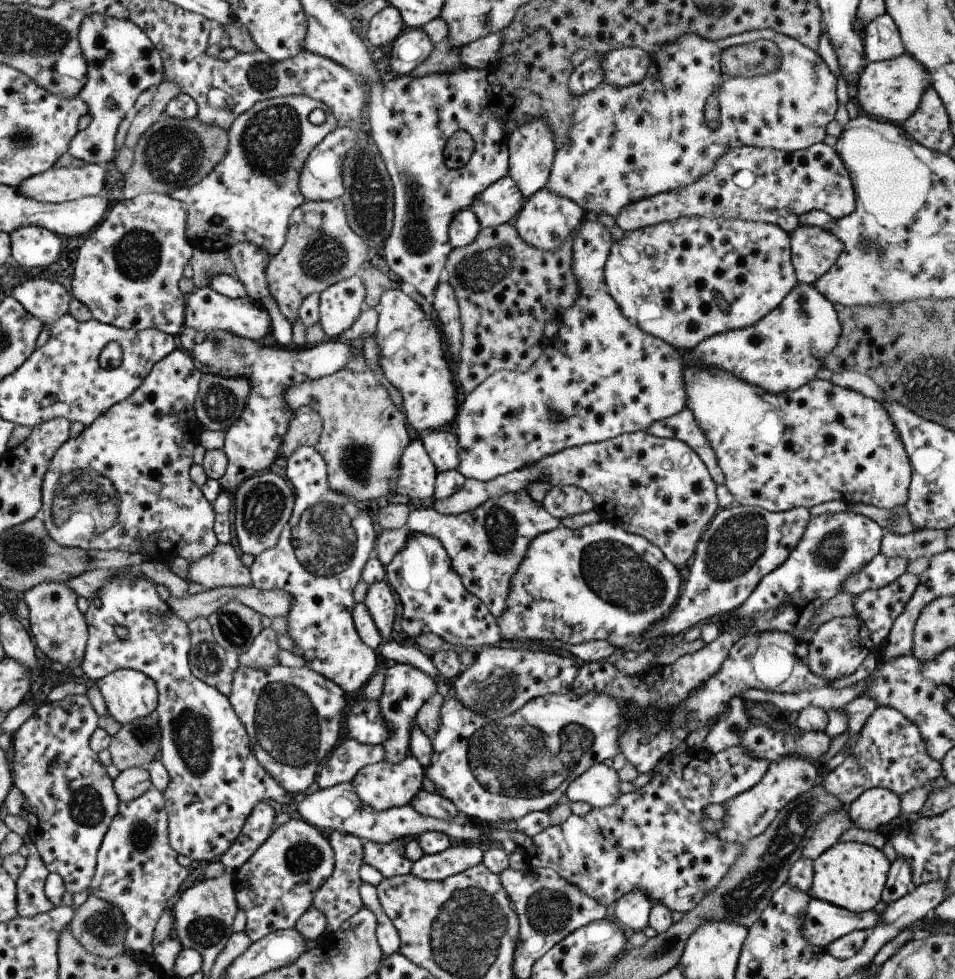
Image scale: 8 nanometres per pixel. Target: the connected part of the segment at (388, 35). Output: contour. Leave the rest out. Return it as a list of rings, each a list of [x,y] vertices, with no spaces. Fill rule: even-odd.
[[[388,3],[386,5],[369,20],[365,41],[371,48],[379,48],[391,43],[400,36],[403,28],[399,10]]]

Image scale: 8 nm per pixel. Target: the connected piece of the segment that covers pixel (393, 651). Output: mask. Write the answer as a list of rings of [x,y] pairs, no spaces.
[[[384,640],[375,653],[380,657],[381,662],[385,664],[401,663],[405,664],[405,666],[413,666],[413,668],[425,672],[425,676],[429,676],[433,682],[437,682],[440,679],[430,658],[421,654],[413,646],[398,644],[397,641]]]

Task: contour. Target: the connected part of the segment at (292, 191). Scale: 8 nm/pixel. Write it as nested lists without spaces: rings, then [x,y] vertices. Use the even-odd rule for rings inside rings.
[[[303,95],[263,100],[241,112],[226,131],[227,151],[213,166],[213,170],[193,187],[168,194],[170,198],[185,204],[185,237],[191,247],[207,252],[224,251],[233,242],[251,242],[257,248],[265,250],[269,256],[275,256],[283,247],[291,212],[304,202],[298,190],[300,168],[309,152],[323,140],[325,134],[329,134],[338,125],[335,118],[328,114],[323,103]],[[314,109],[319,109],[325,114],[325,120],[319,125],[311,124],[307,120],[308,114]]]

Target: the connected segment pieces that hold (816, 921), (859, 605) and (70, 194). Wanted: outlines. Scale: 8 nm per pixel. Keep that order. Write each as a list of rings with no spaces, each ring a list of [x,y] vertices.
[[[811,897],[801,914],[799,936],[809,947],[824,949],[845,934],[873,928],[877,920],[879,915],[873,910],[857,914]]]
[[[905,572],[895,582],[853,597],[854,614],[869,631],[874,650],[885,641],[893,620],[903,611],[917,586],[917,576]]]
[[[105,164],[50,168],[21,184],[21,191],[40,202],[61,203],[104,192]]]

